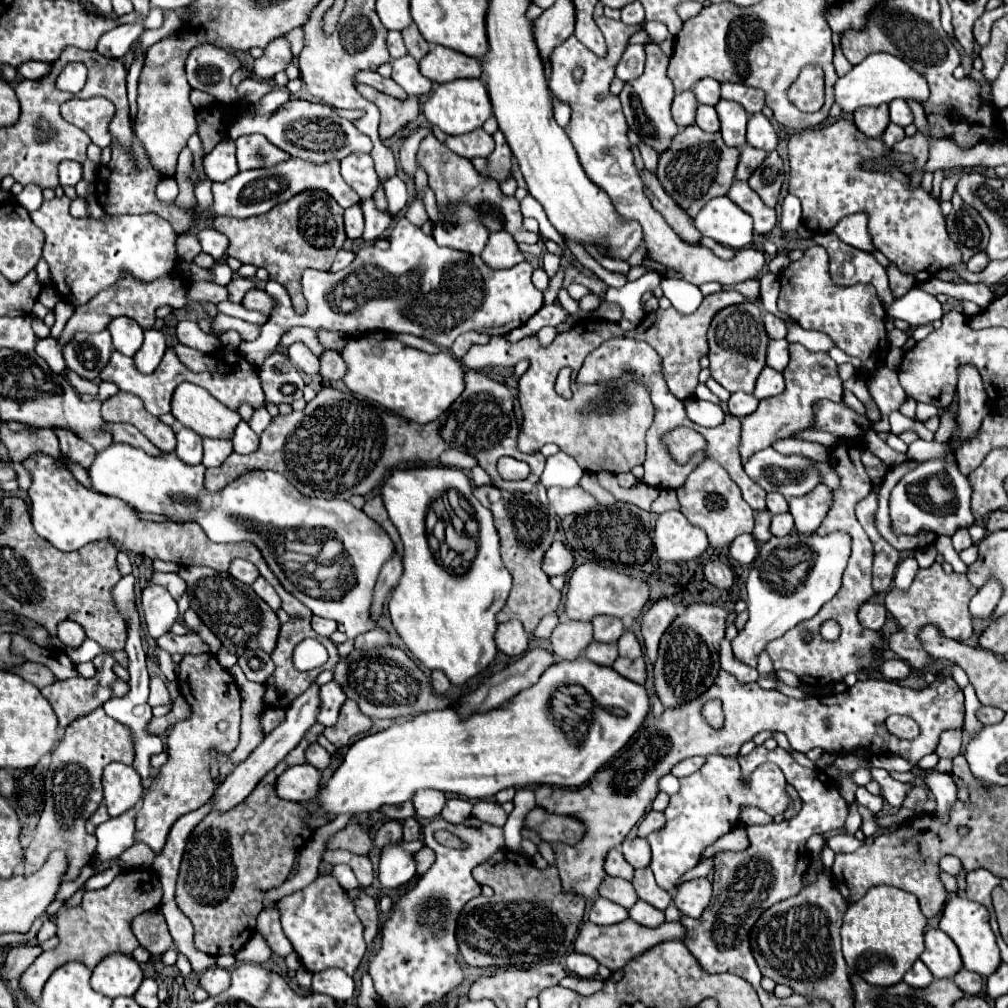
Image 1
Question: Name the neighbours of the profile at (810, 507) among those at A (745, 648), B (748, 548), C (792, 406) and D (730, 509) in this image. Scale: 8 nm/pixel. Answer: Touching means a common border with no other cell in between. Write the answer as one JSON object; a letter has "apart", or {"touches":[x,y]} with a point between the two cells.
{"A":{"touches":[804,533]},"B":"apart","C":"apart","D":"apart"}

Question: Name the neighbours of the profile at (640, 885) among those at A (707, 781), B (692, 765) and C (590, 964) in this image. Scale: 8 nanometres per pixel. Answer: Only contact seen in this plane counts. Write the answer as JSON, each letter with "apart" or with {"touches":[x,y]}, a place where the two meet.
{"A":{"touches":[656,881]},"B":"apart","C":"apart"}

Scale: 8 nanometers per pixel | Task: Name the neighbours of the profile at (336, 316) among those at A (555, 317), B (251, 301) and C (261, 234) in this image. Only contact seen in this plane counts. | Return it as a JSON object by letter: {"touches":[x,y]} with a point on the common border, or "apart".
{"A":{"touches":[526,321]},"B":{"touches":[269,299]},"C":{"touches":[301,289]}}

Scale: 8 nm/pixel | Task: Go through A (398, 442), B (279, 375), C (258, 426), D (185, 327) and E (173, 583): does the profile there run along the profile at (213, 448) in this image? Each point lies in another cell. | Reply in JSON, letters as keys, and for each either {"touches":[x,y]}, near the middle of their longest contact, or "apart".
{"A":{"touches":[222,463]},"B":"apart","C":"apart","D":"apart","E":"apart"}

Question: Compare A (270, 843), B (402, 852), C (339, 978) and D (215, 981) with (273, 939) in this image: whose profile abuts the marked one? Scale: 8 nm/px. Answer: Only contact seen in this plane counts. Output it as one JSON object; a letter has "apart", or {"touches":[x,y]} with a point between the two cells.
{"A":{"touches":[256,919]},"B":"apart","C":"apart","D":"apart"}

